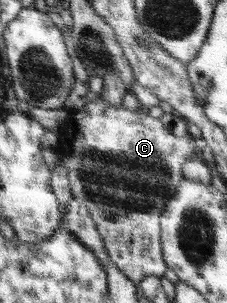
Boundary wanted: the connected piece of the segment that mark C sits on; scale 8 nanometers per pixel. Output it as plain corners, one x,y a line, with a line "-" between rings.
100,96
88,101
81,112
70,112
59,135
61,143
55,152
61,165
67,169
70,191
86,207
116,267
135,283
146,276
164,276
167,265
162,255
159,218
164,205
186,179
184,165
197,155
194,140
170,133
160,119
150,117
145,110
132,113
123,106
108,105

